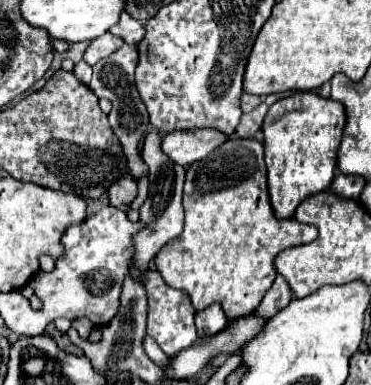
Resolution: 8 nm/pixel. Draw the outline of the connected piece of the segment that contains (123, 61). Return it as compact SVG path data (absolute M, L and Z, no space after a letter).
M124 44L120 50L116 50L112 56L108 58L102 58L100 62L94 64L94 76L92 76L92 82L90 82L90 90L98 96L98 98L108 98L112 102L112 110L108 114L110 118L110 126L122 146L122 152L124 152L124 158L126 158L126 166L128 166L128 172L134 180L140 180L140 178L146 178L148 176L148 170L146 170L146 164L140 156L140 140L148 134L148 112L146 112L146 106L138 94L138 88L134 86L134 68L138 64L138 48L136 46L130 46L130 44Z

